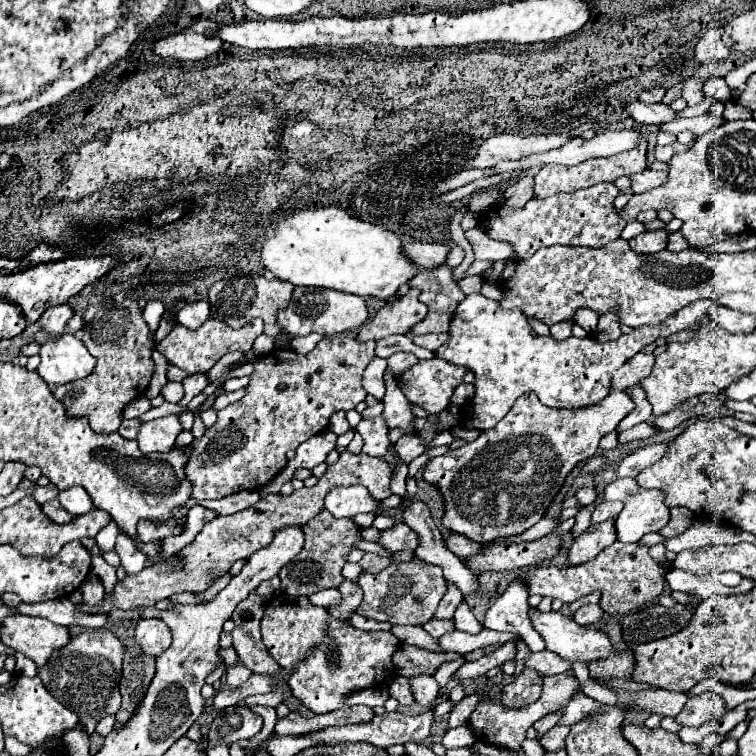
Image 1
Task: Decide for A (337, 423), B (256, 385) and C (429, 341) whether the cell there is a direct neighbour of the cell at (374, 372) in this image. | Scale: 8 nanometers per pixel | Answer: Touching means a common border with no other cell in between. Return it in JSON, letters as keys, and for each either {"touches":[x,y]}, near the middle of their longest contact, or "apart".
{"A":"apart","B":{"touches":[364,375]},"C":"apart"}

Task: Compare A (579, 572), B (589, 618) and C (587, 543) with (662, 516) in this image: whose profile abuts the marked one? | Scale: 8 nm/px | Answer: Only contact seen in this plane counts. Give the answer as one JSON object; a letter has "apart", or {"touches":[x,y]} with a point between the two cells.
{"A":{"touches":[626,542]},"B":"apart","C":{"touches":[615,529]}}

